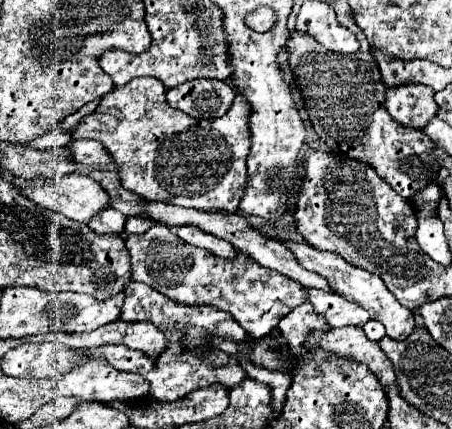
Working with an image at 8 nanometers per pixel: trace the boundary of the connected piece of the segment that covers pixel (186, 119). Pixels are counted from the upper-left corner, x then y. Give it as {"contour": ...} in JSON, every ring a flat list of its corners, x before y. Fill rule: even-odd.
{"contour":[[153,77,131,79,125,87,113,89,105,95,99,107,85,115,81,123,71,131,73,139,95,139,107,147,113,163,119,169,121,183,129,191,149,201,173,203,179,207,193,207,201,211,237,211,239,199,245,191,247,167,245,159,249,153,249,127,247,127,249,105,243,97,235,97,231,109,219,119,193,119,183,111,169,107,165,101,165,85]]}

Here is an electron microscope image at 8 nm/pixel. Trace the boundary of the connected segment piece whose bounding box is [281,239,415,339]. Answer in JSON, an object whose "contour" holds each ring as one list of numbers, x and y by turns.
{"contour":[[281,239,281,243,293,251,293,255,297,257,297,261,309,269,309,271,315,271,317,275,325,277,329,281,329,287,339,293,341,297,345,297,347,301,353,301,357,303,359,307,363,307,371,319,379,321,385,325,387,329,387,335,391,339,405,339,411,335,413,327,415,327,415,321,413,321,413,311,403,307,395,295,385,287,385,283,381,283,381,279,377,279,377,275,371,275,369,271,361,271,359,267,353,267,351,263,345,263,345,259,341,259,339,255,333,255,331,251,317,251,313,247,309,247,309,243,305,241,295,241,295,239]]}

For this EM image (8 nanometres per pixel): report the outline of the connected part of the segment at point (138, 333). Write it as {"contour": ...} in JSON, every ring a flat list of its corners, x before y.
{"contour":[[127,323,127,327,131,337,131,343,129,343,131,349,145,351,147,355,165,349,167,345,165,335,153,323]]}

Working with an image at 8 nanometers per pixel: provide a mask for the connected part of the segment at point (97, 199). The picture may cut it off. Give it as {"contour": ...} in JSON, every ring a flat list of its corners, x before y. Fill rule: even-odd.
{"contour":[[67,175,65,179,53,183,47,179,25,179,25,177,15,177,13,179,13,187,19,189,25,197,29,197,29,201,37,203,37,207,43,209,51,209,51,211,59,211,65,217,79,221,79,223,87,223,95,213,99,213,103,207,109,205,109,197,107,193,101,189,101,185,85,175]]}

